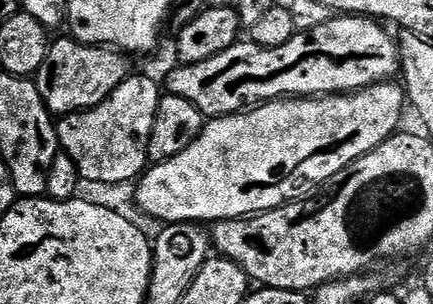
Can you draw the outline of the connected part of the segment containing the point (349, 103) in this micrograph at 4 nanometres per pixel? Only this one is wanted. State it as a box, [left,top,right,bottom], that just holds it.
[135,80,405,224]

